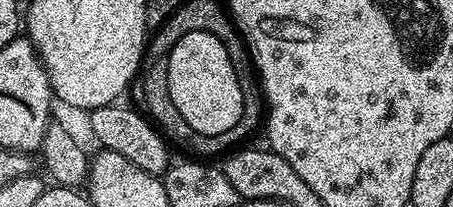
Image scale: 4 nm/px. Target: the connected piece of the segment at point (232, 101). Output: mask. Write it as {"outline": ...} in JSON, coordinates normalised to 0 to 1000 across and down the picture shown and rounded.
{"outline":[[[437,145],[404,169],[369,266],[364,314],[369,406],[375,420],[377,493],[386,493],[386,531],[404,551],[404,575],[413,589],[413,609],[422,609],[422,628],[450,657],[481,657],[510,628],[510,609],[519,609],[532,580],[541,551],[545,488],[541,444],[532,430],[532,386],[523,372],[523,329],[506,275],[503,222],[475,159],[457,150]]]}

